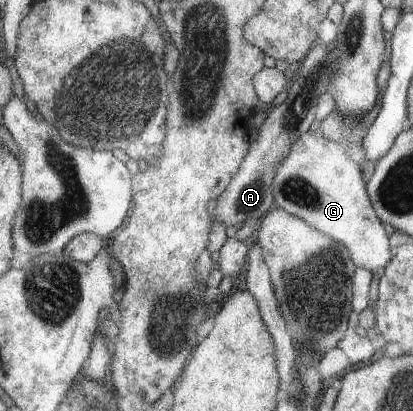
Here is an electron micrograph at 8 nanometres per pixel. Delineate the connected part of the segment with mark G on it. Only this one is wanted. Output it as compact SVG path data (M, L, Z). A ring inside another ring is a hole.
M317 127L298 139L291 153L277 166L271 182L275 207L309 222L321 233L344 243L355 265L372 272L387 268L393 259L391 236L379 217L363 179L363 168L350 158L346 147L326 138Z

